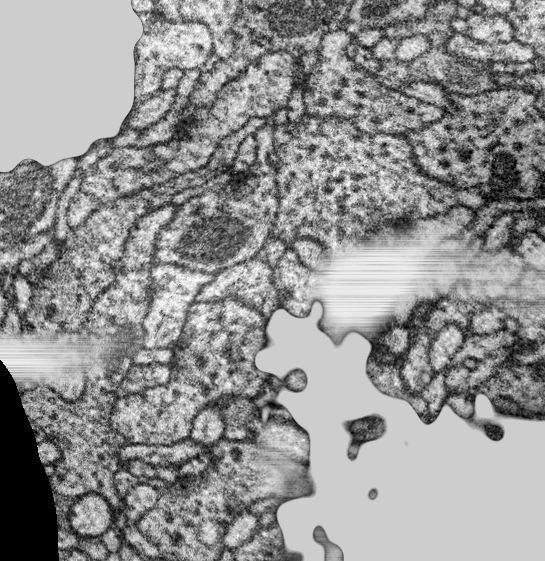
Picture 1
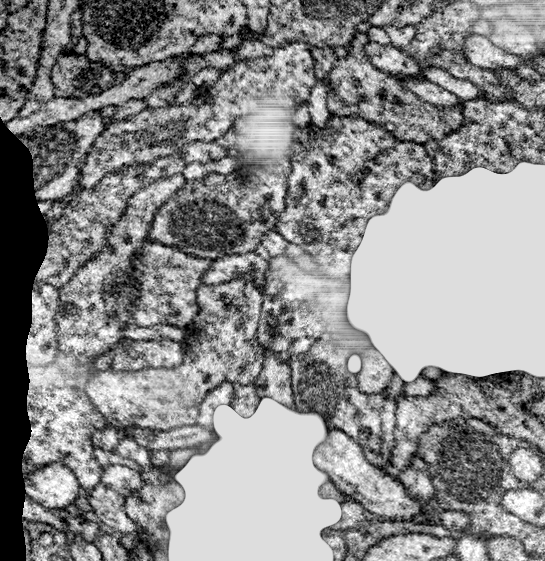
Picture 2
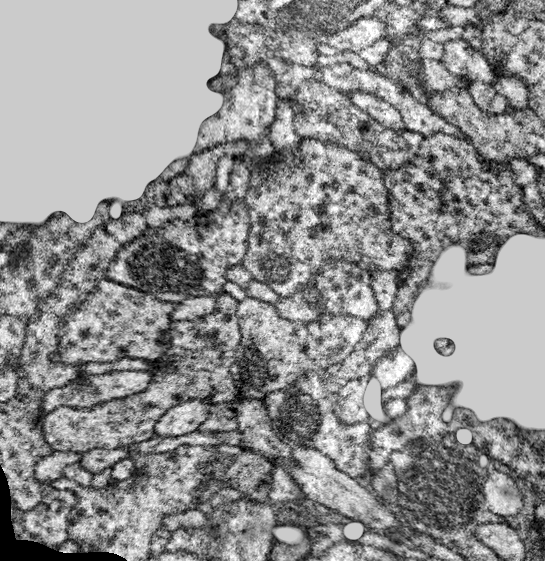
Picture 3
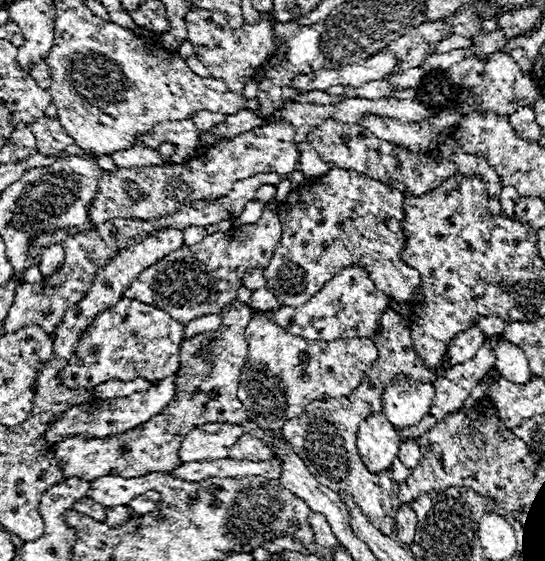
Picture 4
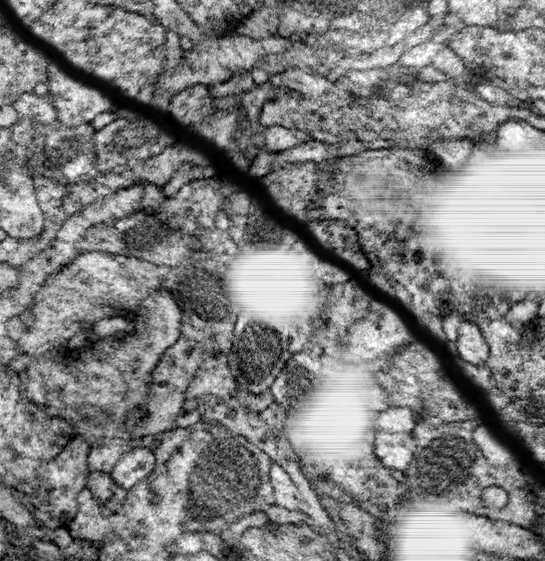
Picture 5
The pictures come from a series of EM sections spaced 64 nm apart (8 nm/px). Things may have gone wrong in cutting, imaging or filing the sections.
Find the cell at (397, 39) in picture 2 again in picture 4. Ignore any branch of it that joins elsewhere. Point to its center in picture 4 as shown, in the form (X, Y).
(412, 78)

